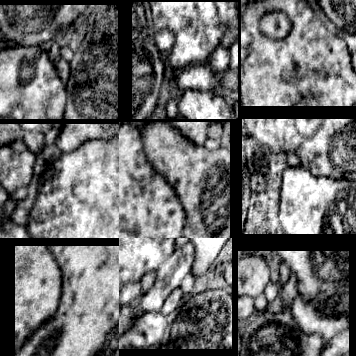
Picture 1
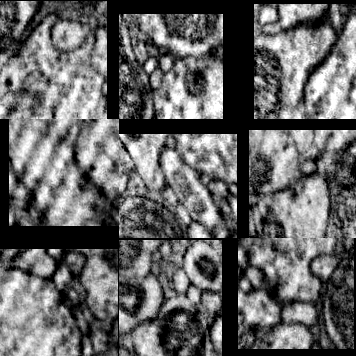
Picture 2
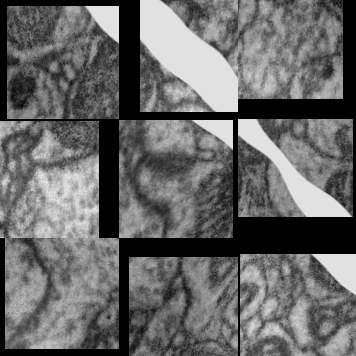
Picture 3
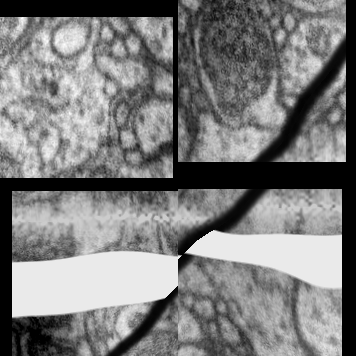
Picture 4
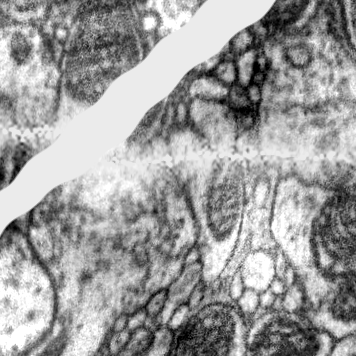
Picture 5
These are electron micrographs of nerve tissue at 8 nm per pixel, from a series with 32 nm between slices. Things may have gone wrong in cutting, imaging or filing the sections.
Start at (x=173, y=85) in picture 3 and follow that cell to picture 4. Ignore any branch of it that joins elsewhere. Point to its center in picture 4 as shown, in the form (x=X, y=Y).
(x=164, y=82)

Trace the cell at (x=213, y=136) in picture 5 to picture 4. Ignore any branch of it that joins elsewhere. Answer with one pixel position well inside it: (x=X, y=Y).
(x=159, y=121)

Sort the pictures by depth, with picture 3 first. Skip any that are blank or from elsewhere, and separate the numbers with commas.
3, 2, 4, 1, 5

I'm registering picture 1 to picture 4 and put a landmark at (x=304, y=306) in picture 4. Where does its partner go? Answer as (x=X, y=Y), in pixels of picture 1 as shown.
(x=53, y=280)

